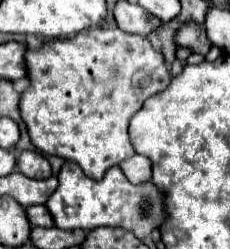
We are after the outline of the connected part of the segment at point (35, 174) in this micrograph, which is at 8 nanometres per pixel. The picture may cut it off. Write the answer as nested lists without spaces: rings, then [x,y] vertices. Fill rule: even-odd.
[[[24,150],[24,152],[20,154],[20,158],[18,158],[18,162],[16,162],[16,170],[22,172],[24,176],[36,178],[36,180],[52,176],[48,160],[46,160],[40,152],[30,152],[30,150]]]

